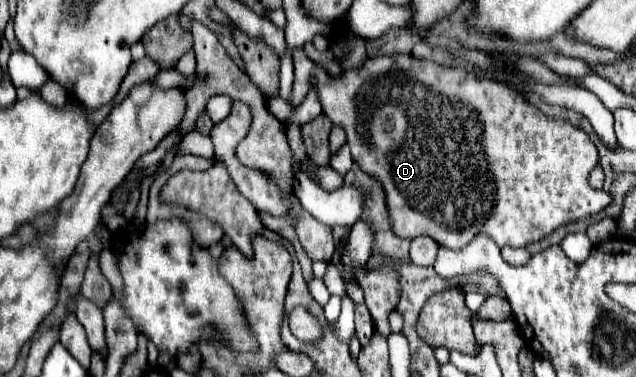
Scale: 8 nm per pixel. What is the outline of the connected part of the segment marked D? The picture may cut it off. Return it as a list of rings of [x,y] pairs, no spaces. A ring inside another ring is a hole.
[[[294,49],[294,83],[292,83],[292,93],[290,93],[290,105],[298,107],[308,89],[310,89],[310,77],[316,75],[318,77],[318,93],[320,93],[320,103],[324,109],[324,115],[334,123],[346,129],[348,135],[348,145],[352,149],[352,157],[354,161],[372,177],[376,177],[384,191],[386,191],[386,199],[388,199],[388,211],[390,211],[390,221],[392,227],[396,231],[396,235],[400,237],[420,237],[426,235],[430,239],[434,239],[438,245],[444,245],[448,249],[464,249],[466,245],[470,245],[474,241],[474,237],[478,233],[488,235],[500,249],[502,247],[528,247],[530,243],[536,243],[540,239],[544,239],[546,235],[550,235],[552,231],[556,231],[558,227],[578,221],[582,217],[588,215],[596,215],[602,209],[606,209],[608,205],[612,205],[612,195],[606,191],[596,191],[588,185],[588,175],[590,171],[598,165],[598,149],[596,145],[590,141],[590,137],[582,131],[572,127],[568,121],[556,121],[546,117],[538,107],[530,105],[518,91],[514,91],[512,87],[504,85],[504,83],[496,83],[494,79],[486,77],[486,75],[474,75],[468,73],[464,69],[450,69],[450,67],[442,67],[436,65],[432,61],[424,61],[424,59],[414,59],[412,55],[402,55],[402,53],[394,53],[394,55],[378,55],[372,57],[364,63],[364,67],[360,69],[348,69],[344,71],[340,77],[330,77],[326,71],[318,69],[314,61],[310,61],[306,57],[306,53],[302,49]]]

